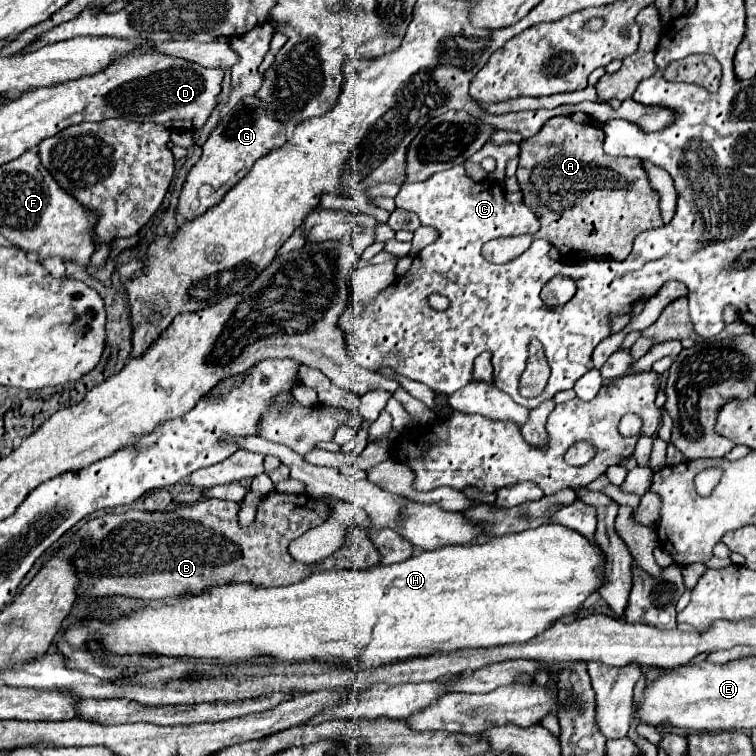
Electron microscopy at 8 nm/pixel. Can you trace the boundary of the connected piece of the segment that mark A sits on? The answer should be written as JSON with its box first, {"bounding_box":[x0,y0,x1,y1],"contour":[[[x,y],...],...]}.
{"bounding_box":[516,118,662,260],"contour":[[[550,118],[538,134],[528,140],[522,140],[520,166],[516,178],[524,194],[524,204],[536,212],[542,228],[534,238],[548,240],[564,258],[594,258],[594,256],[612,256],[614,260],[624,260],[630,254],[632,242],[640,232],[660,228],[662,216],[658,208],[658,194],[650,186],[648,174],[638,158],[614,158],[606,156],[602,150],[604,130],[592,124],[578,124],[572,118]]]}

